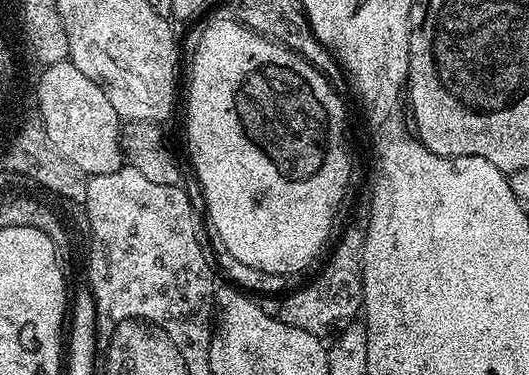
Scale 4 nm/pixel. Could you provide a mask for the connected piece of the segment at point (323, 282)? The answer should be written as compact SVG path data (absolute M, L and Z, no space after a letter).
M361 215L355 217L346 226L345 233L342 234L341 241L337 244L337 249L333 253L331 253L332 251L328 253L328 256L330 255L329 261L322 266L321 273L310 284L295 289L293 293L290 291L280 301L282 304L275 309L277 319L287 322L287 326L307 330L307 334L315 334L322 338L329 338L340 333L341 329L358 319L363 308L361 303L361 295L363 294L361 259L363 258L363 242L368 225L368 219Z

